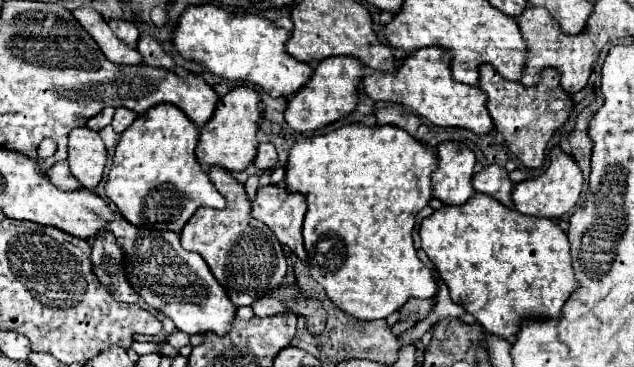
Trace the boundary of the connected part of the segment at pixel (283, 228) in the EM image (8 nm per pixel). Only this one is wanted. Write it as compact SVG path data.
M264 186L258 190L252 202L252 216L264 222L302 262L306 262L306 250L302 242L302 220L306 212L306 200L300 194L288 194L280 186Z

